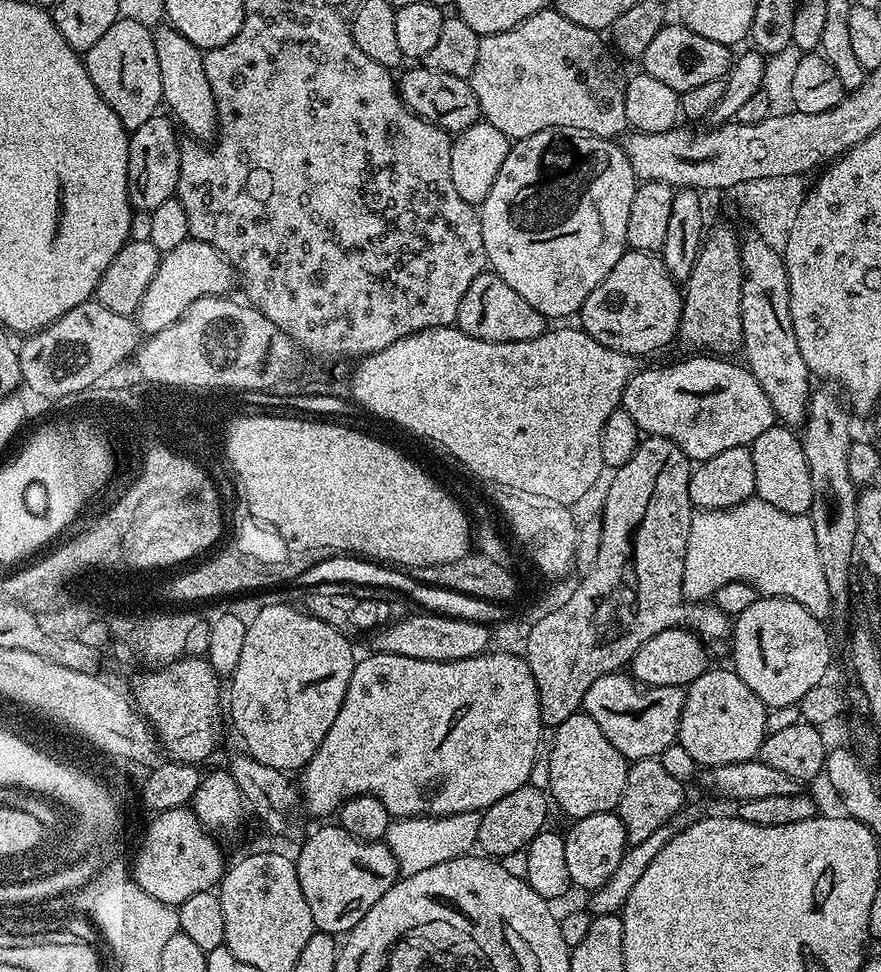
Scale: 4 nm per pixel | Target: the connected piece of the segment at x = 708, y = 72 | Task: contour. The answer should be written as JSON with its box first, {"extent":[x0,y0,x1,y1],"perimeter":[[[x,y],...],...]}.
{"extent":[642,22,734,93],"perimeter":[[[682,22],[675,23],[665,23],[651,39],[642,57],[643,75],[658,78],[679,93],[694,90],[694,86],[703,86],[706,82],[724,80],[734,63],[733,49],[722,42],[710,42],[710,38],[702,38],[702,34],[694,34],[694,30]]]}

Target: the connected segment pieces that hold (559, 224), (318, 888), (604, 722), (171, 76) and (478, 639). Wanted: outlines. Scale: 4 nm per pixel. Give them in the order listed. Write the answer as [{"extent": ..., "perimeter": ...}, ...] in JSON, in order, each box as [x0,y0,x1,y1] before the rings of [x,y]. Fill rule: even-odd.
[{"extent":[479,128,638,318],"perimeter":[[[551,128],[550,130],[538,130],[538,134],[530,134],[530,138],[522,138],[515,141],[509,147],[506,154],[506,162],[502,162],[502,170],[498,170],[498,178],[494,178],[494,186],[490,186],[490,194],[486,194],[484,203],[479,205],[480,225],[482,226],[482,246],[488,255],[491,271],[496,272],[515,292],[526,298],[538,314],[545,318],[552,316],[575,317],[580,307],[590,298],[590,294],[614,270],[618,258],[628,248],[626,238],[626,226],[630,222],[630,202],[634,202],[634,194],[638,187],[638,181],[630,162],[626,158],[623,147],[619,143],[603,136],[591,136],[588,132],[574,132],[566,128]]]},{"extent":[294,824,400,934],"perimeter":[[[332,824],[310,833],[294,859],[298,886],[302,886],[316,931],[347,934],[366,918],[366,910],[370,910],[370,906],[396,883],[400,867],[387,844],[359,840],[345,828]]]},{"extent":[582,671,684,762],"perimeter":[[[627,671],[611,672],[590,690],[586,690],[582,711],[590,714],[606,738],[610,738],[614,750],[630,762],[658,758],[666,746],[677,743],[676,735],[682,718],[684,688],[678,686],[649,686],[632,679]]]},{"extent":[152,26,218,142],"perimeter":[[[171,26],[163,27],[160,29],[157,27],[152,33],[154,51],[158,54],[158,70],[162,74],[163,103],[166,108],[169,108],[167,111],[174,117],[175,123],[183,131],[185,128],[191,139],[197,142],[211,141],[217,135],[218,125],[216,123],[214,90],[210,90],[210,78],[206,78],[206,70],[204,69],[204,52],[198,46],[194,46],[194,42],[190,42],[190,38],[182,38],[182,34],[178,34],[178,30],[174,30]]]},{"extent":[370,610,489,662],"perimeter":[[[423,610],[417,611],[416,614],[417,616],[405,614],[391,624],[375,629],[370,636],[371,651],[398,654],[402,658],[422,658],[426,662],[454,662],[481,656],[483,652],[489,651],[489,625]]]}]

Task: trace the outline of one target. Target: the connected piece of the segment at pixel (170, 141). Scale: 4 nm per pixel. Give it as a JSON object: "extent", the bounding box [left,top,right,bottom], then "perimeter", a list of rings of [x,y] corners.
{"extent":[128,114,182,214],"perimeter":[[[164,114],[154,115],[150,122],[142,122],[142,126],[131,129],[128,137],[128,197],[137,213],[150,214],[176,195],[182,143],[176,132],[177,125]]]}

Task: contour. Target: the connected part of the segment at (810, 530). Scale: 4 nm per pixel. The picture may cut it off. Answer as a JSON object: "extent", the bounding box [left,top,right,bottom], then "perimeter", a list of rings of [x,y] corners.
{"extent":[684,498,832,621],"perimeter":[[[753,498],[742,502],[733,508],[719,508],[718,510],[700,510],[693,515],[690,522],[690,538],[686,546],[686,558],[684,559],[684,598],[689,602],[704,602],[704,599],[715,597],[716,591],[730,582],[746,582],[756,589],[760,596],[777,596],[798,602],[814,614],[814,618],[827,621],[832,616],[832,599],[830,598],[830,586],[826,586],[826,577],[822,570],[822,561],[818,554],[818,542],[814,542],[814,526],[807,514],[786,514],[786,510],[778,510],[778,506],[770,506],[770,502],[762,502]]]}

